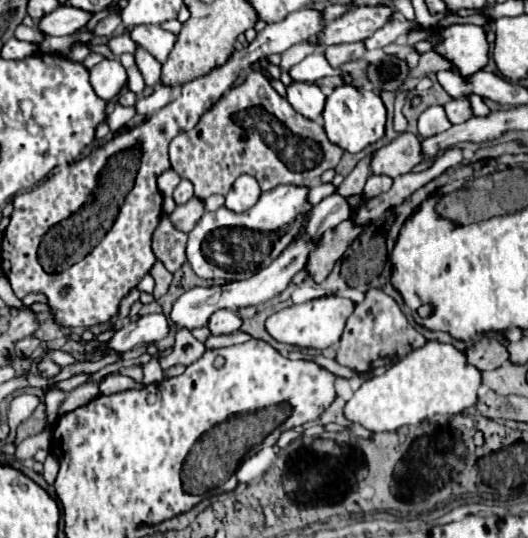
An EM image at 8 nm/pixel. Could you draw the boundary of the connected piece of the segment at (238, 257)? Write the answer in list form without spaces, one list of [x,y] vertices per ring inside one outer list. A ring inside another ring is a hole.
[[[277,185],[277,189],[261,193],[259,201],[245,213],[233,213],[227,207],[215,213],[207,211],[189,233],[187,261],[203,279],[241,281],[267,267],[283,249],[303,231],[313,205],[309,203],[309,187]]]

